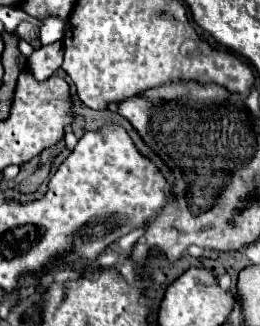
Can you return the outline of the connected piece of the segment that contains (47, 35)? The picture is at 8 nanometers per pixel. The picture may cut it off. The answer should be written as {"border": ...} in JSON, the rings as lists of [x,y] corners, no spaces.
{"border":[[[48,17],[40,23],[40,43],[50,45],[54,41],[60,41],[64,35],[64,23],[60,19]]]}

